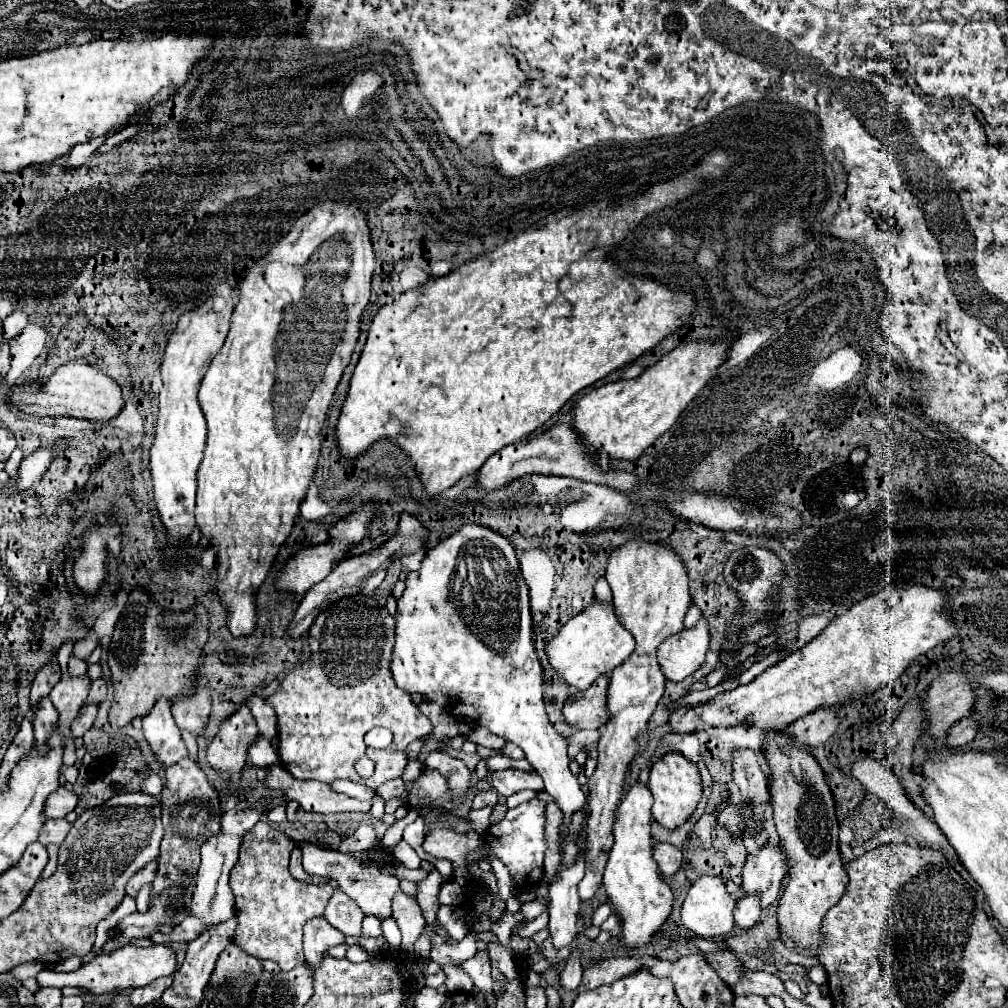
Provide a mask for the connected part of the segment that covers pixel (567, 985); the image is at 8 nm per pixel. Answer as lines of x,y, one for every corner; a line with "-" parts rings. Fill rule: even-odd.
570,956
562,974
560,974
560,988
564,992
574,992
582,980
582,964
578,956

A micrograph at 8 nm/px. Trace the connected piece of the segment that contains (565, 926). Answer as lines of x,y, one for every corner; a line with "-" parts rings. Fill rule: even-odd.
584,860
576,862
570,868
560,866
558,878
550,884
550,936
554,948
570,948
576,938
576,914
580,910
578,882
584,876

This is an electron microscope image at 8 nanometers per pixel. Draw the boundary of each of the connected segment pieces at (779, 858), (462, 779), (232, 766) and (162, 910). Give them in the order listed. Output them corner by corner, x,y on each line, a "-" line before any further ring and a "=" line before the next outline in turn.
768,844
752,852
744,866
744,894
760,894
760,908
768,908
778,900
782,880
788,872
784,854
778,844
=
430,752
422,762
422,770
436,770
444,774
448,780
448,790
456,798
466,796
472,788
472,772
468,770
468,766
462,760
448,756
446,752
=
248,706
226,718
206,750
210,766
224,776
238,776
248,766
248,750
258,742
258,726
=
174,886
174,888
166,890
154,904
150,904
150,910
148,910
146,914
134,912
134,914
130,914
130,916
126,916
126,918
118,924
118,928
122,930
122,934
120,934
116,940
108,940
106,946
102,948
102,952
112,952
112,950
116,950
116,948
122,948
122,946
126,946
132,938
148,938
152,932
156,932
156,926
158,926
160,922
170,922
174,910
168,910
166,906
170,904
172,898
180,896
180,892
182,892
182,890
178,890
178,888

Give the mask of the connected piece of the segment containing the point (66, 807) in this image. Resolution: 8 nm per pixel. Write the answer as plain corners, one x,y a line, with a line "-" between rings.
60,788
56,792
52,792
48,796
48,802
46,802
46,818
64,818
68,812
72,812
76,808
76,794
66,790
66,788

